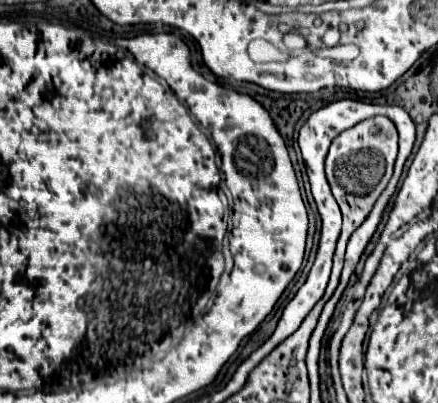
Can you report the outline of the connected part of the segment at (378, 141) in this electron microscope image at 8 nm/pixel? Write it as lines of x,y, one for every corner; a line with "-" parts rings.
385,116
367,118
359,124
355,124
353,128
341,132
331,142
331,148
329,148
329,154
325,160
325,172
327,172
327,180
333,190
333,196
343,212
343,230
341,230
339,242
337,242
329,288
337,288
341,268
343,268
347,240
349,240
351,232
365,220
365,216
369,214
369,208
373,206
377,196
385,190
385,186
393,174
395,156
397,156
397,128

